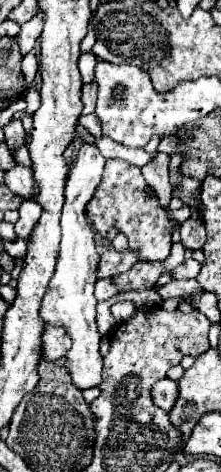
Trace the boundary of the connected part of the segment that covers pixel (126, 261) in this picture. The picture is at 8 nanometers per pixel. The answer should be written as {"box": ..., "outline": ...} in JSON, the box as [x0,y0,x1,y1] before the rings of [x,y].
{"box":[98,249,140,277],"outline":[[[108,249],[108,251],[104,251],[100,255],[98,277],[114,277],[114,275],[120,275],[124,271],[130,271],[138,261],[140,261],[140,257],[132,249],[124,249],[124,251]]]}

